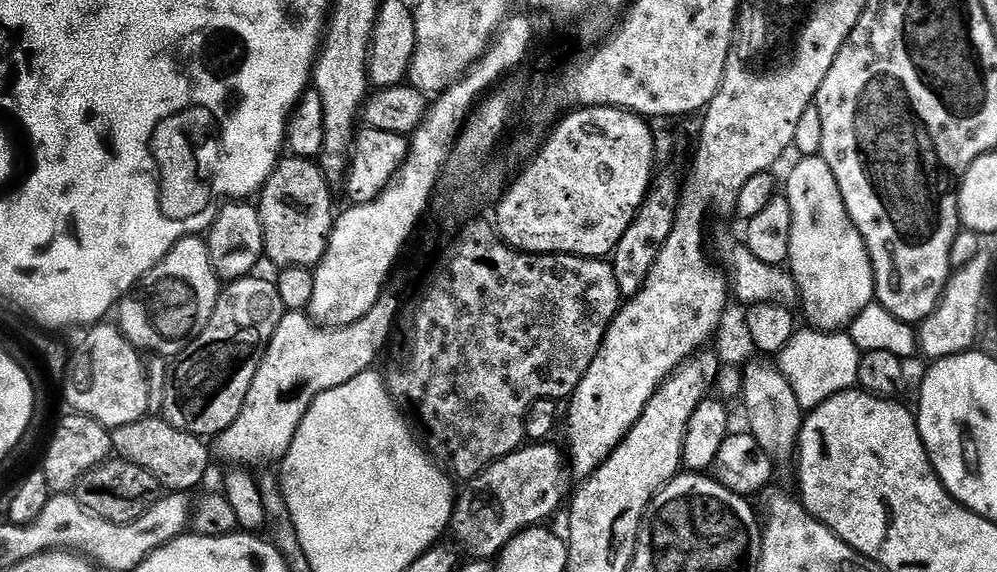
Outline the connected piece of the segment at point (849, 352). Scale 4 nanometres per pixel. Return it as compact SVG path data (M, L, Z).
M796 330L793 333L788 344L778 353L778 367L781 374L790 382L791 395L798 398L801 409L811 410L822 402L831 400L834 394L857 387L862 352L843 331L807 331Z

